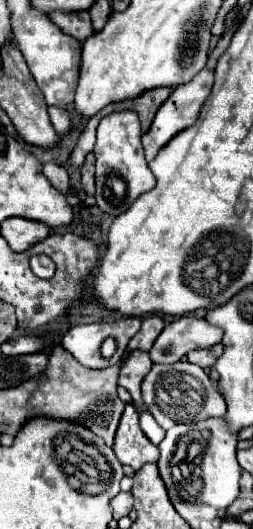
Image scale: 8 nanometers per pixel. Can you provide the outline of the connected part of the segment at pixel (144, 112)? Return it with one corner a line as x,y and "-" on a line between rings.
153,89
153,91
147,91
145,95
139,95
137,99
125,103
125,109
129,111
135,111
141,119
141,127
143,127
143,133
149,131
151,123
153,123
153,117
159,109
159,105
169,97
171,89

